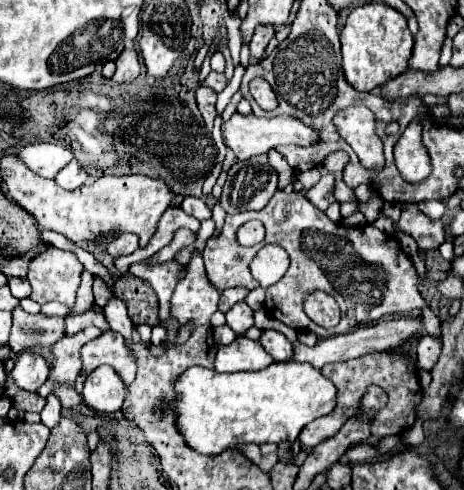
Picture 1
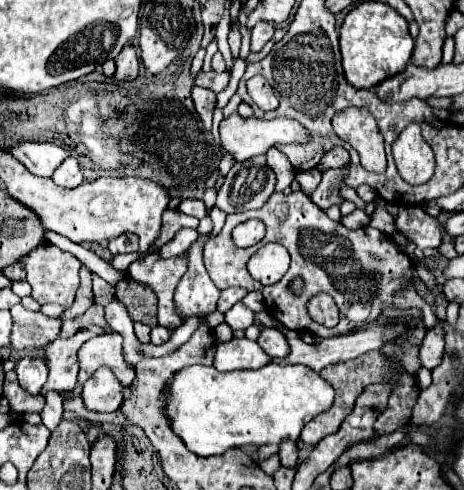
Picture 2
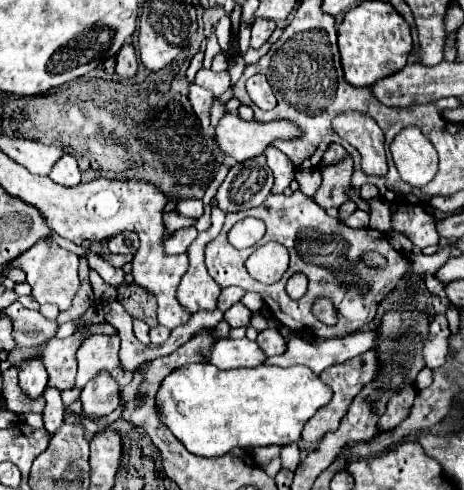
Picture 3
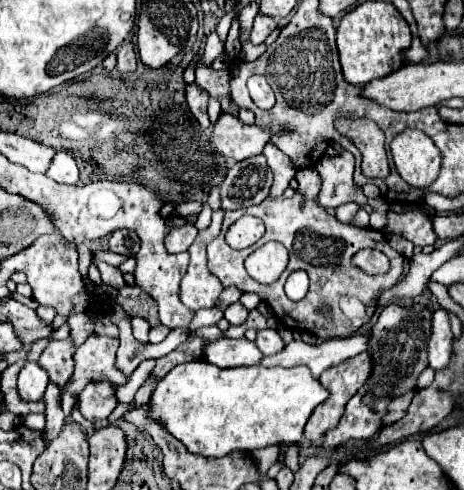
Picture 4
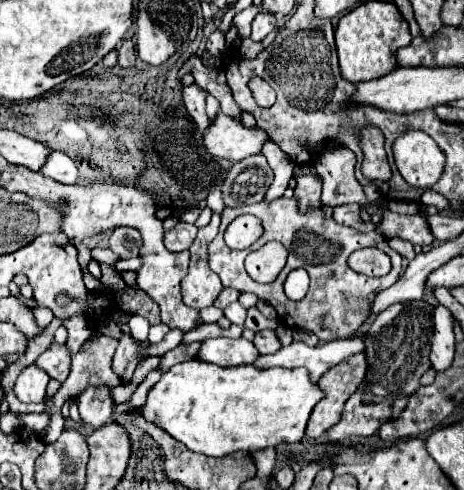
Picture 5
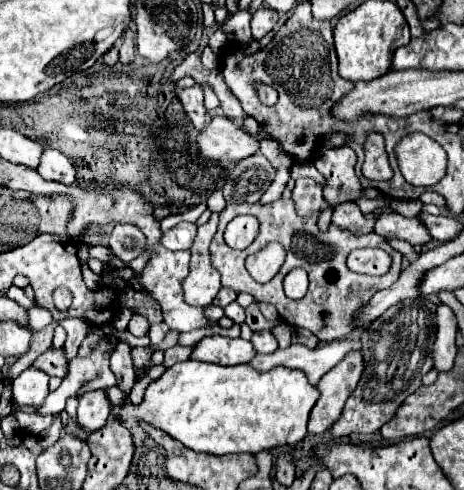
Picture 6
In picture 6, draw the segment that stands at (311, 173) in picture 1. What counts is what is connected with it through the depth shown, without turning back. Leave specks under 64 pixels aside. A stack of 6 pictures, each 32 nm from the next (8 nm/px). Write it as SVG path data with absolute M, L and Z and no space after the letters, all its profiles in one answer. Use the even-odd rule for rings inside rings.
M309 178L296 180L292 200L296 202L296 212L300 216L318 214L330 206L324 200L323 187Z

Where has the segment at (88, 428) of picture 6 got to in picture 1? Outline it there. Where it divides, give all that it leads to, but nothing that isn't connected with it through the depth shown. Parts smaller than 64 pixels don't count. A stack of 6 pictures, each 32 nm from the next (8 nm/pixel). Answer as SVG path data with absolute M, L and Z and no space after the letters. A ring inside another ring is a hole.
M98 366L84 384L84 402L92 410L120 410L126 386L112 366Z

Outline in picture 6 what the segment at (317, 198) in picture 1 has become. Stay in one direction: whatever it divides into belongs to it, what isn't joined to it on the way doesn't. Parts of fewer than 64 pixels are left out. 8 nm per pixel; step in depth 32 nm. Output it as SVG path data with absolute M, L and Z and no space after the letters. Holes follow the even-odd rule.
M350 146L320 150L314 158L314 166L326 178L324 200L328 200L328 204L338 206L344 202L356 202L364 196L360 180L354 174L356 152Z

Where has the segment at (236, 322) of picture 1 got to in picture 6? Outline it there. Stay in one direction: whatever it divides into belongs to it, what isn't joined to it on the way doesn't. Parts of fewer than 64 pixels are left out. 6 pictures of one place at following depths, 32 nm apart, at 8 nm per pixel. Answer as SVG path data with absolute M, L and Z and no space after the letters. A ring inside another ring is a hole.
M232 302L232 304L228 304L226 308L224 308L224 314L234 322L234 324L242 324L244 322L244 318L246 318L246 314L244 314L244 308L238 304L238 302Z

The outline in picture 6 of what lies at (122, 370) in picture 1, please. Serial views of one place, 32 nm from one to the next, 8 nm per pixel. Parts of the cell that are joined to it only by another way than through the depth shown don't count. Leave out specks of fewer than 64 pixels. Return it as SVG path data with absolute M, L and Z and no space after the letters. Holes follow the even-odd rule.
M102 338L92 354L88 356L76 356L70 360L68 376L62 380L60 388L50 392L44 406L38 410L38 414L60 414L66 406L66 400L70 396L78 398L88 390L94 388L110 388L116 386L116 376L110 370L110 354L114 352L114 344L110 338Z

